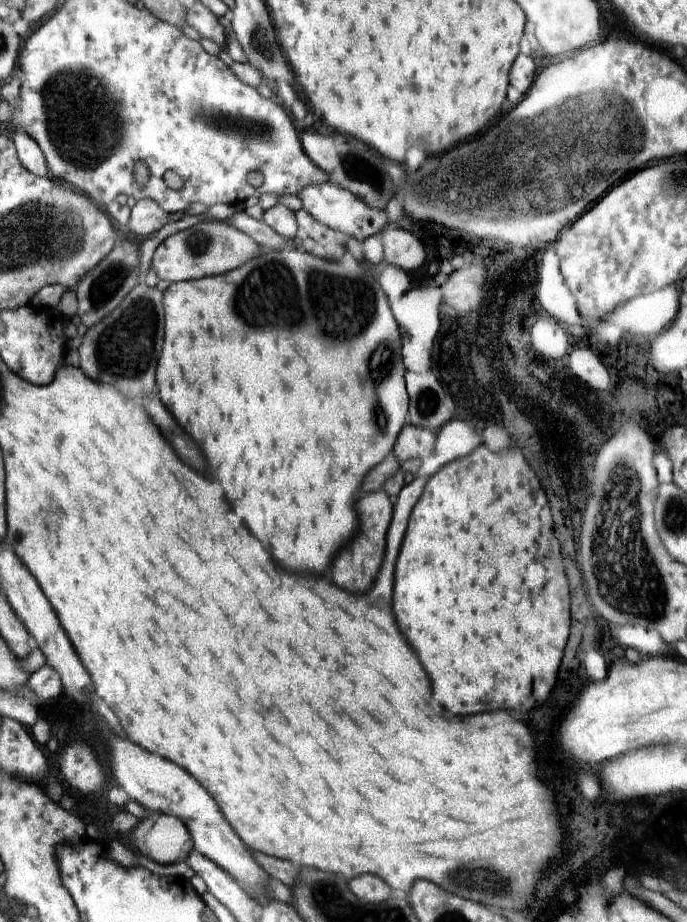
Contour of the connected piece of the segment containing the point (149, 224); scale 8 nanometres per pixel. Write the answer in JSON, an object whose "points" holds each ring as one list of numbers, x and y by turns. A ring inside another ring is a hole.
{"points":[[142,199,132,207,127,228,138,236,148,236,170,223,170,218,172,216,166,214,154,200]]}

